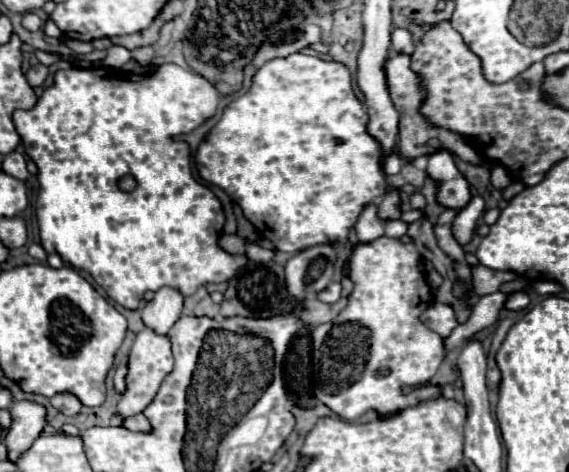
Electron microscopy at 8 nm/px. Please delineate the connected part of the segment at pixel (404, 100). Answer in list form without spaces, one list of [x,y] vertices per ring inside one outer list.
[[[391,54],[385,64],[383,64],[383,72],[385,72],[385,78],[387,78],[387,90],[389,90],[389,96],[395,104],[395,110],[399,112],[399,152],[403,158],[417,158],[417,156],[423,156],[423,154],[431,154],[435,152],[435,148],[451,148],[453,154],[457,154],[459,158],[471,162],[471,164],[479,164],[481,156],[475,152],[473,146],[467,144],[467,140],[451,130],[445,130],[445,128],[437,128],[435,124],[431,124],[421,112],[421,104],[425,100],[425,90],[421,86],[421,78],[417,72],[411,70],[411,56],[407,54]]]

